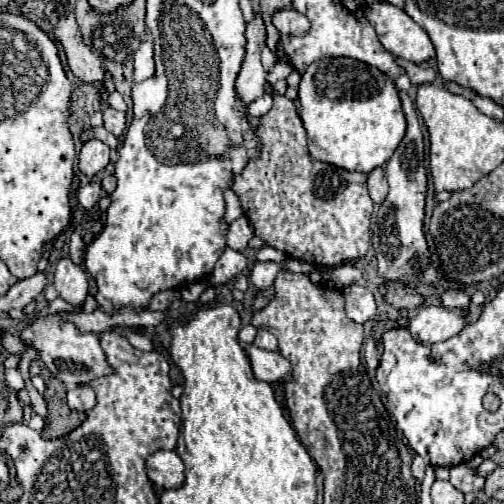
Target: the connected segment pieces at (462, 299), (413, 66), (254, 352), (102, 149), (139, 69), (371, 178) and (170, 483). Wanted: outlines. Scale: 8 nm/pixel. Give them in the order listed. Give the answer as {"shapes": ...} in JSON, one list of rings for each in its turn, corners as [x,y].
{"shapes":[[[[447,289],[443,295],[441,295],[441,303],[443,307],[449,307],[449,309],[469,309],[469,297],[465,293],[465,289]]],[[[395,57],[395,63],[405,69],[405,73],[409,75],[409,79],[411,79],[413,85],[425,85],[425,83],[433,83],[435,81],[435,69],[431,69],[431,67],[429,69],[423,69],[417,63],[405,61],[401,57]]],[[[253,343],[243,345],[243,349],[245,349],[245,353],[249,355],[251,369],[253,369],[255,377],[257,377],[259,381],[273,383],[273,381],[289,379],[291,365],[289,365],[289,361],[287,361],[281,353],[261,349],[261,347],[253,345]]],[[[91,139],[83,145],[79,153],[79,171],[83,175],[93,179],[99,171],[107,167],[107,163],[109,163],[109,147],[103,141]]],[[[143,41],[141,47],[133,53],[133,81],[143,81],[153,77],[155,65],[153,65],[153,41]]],[[[377,167],[367,175],[367,187],[369,187],[369,195],[371,195],[373,203],[385,201],[387,193],[389,193],[389,183],[387,183],[383,167]]],[[[157,451],[147,459],[147,475],[161,489],[179,489],[185,483],[185,465],[175,451]]]]}

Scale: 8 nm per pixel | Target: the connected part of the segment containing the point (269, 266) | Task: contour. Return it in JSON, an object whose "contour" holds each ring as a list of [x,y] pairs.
{"contour":[[[255,261],[253,269],[251,269],[251,283],[257,287],[257,289],[267,289],[273,285],[277,273],[283,269],[283,263],[275,263],[275,261],[267,261],[267,263],[261,263],[261,261]]]}

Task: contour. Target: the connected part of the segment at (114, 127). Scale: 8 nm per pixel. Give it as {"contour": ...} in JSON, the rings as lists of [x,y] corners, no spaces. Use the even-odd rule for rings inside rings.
{"contour":[[[111,107],[103,109],[103,127],[111,131],[115,137],[121,137],[125,131],[125,113],[115,111]]]}

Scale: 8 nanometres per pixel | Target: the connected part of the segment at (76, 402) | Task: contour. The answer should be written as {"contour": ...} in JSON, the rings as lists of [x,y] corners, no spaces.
{"contour":[[[81,385],[81,387],[75,387],[75,389],[69,389],[67,391],[67,403],[71,409],[77,409],[77,411],[89,411],[93,409],[95,405],[95,393],[91,387],[87,385]]]}

